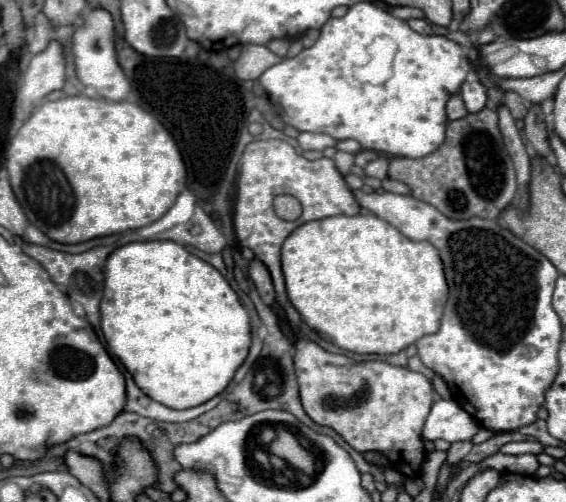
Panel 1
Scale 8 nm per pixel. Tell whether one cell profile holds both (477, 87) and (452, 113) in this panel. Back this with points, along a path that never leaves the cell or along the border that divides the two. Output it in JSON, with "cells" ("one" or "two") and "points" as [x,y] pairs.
{"cells":"two","points":[[459,93],[461,94],[463,101],[465,102],[465,107],[467,108],[468,113]]}

